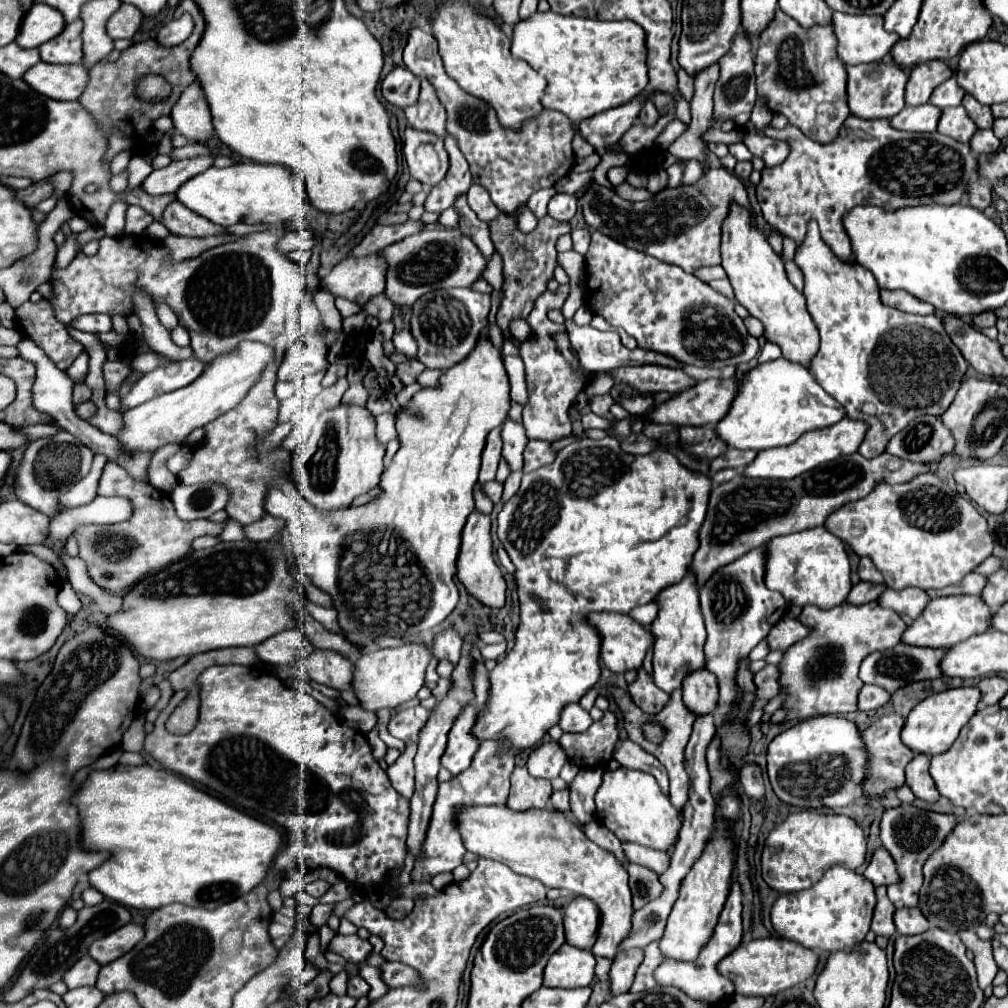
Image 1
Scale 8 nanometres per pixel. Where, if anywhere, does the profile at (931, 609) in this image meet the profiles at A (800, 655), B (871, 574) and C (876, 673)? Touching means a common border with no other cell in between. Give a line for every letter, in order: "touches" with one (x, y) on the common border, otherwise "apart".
A: touches (902, 634)
B: apart
C: touches (923, 646)

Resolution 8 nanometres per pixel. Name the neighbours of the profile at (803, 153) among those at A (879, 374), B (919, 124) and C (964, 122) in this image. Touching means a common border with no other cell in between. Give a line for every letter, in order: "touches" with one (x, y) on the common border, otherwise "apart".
A: touches (823, 240)
B: touches (908, 131)
C: touches (951, 137)

